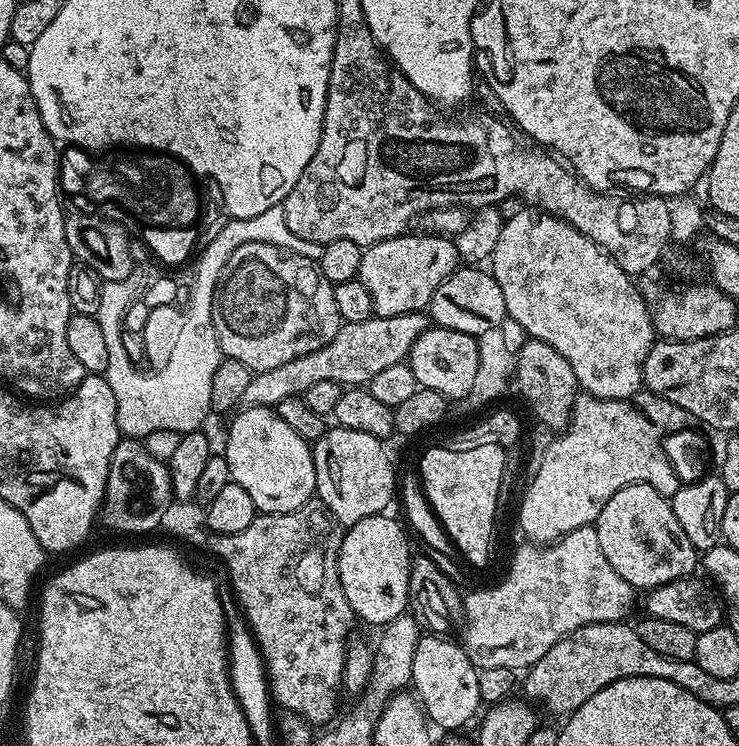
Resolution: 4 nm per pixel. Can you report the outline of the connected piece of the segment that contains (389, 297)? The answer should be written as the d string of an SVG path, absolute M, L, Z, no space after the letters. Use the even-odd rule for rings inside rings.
M405 234L364 248L358 279L370 290L372 311L377 316L424 312L431 305L434 290L461 263L455 239L447 235Z

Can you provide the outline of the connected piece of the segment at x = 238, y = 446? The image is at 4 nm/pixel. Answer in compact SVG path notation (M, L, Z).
M241 407L232 418L222 448L226 466L230 466L232 483L250 494L260 514L286 514L305 507L316 496L312 444L303 440L288 423L282 422L275 408Z

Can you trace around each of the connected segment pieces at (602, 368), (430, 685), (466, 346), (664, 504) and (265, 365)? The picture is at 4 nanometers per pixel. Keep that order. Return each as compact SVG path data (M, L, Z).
M525 206L520 214L504 221L490 259L490 271L502 290L507 317L518 322L531 339L554 346L570 362L577 385L587 395L617 400L641 391L646 354L658 340L656 327L652 325L650 304L648 308L643 294L636 289L637 281L614 262L610 253L574 230L564 217Z
M421 635L414 650L411 687L425 716L435 727L437 724L440 728L460 730L463 724L470 723L472 719L473 723L482 708L476 665L465 652L463 643L456 641L455 644L444 636Z
M430 326L414 342L408 355L407 364L414 370L417 385L429 388L452 402L463 401L474 386L479 368L479 342L477 337L462 334L462 330Z
M631 484L618 490L602 506L594 527L606 562L637 590L651 590L683 576L692 576L698 568L698 550L686 538L678 518L674 518L671 499L658 494L649 484Z
M261 240L246 242L234 250L234 254L228 256L227 262L224 263L224 269L220 271L220 278L216 286L216 296L212 299L212 321L216 327L216 337L220 343L220 351L227 359L242 362L242 366L249 368L252 373L261 372L262 370L274 370L274 366L283 366L285 362L290 362L290 358L298 358L310 354L314 350L322 350L334 334L338 334L342 323L338 314L338 305L334 302L334 290L332 284L320 272L319 263L305 256L300 256L296 252L287 252L285 248L279 248L273 244L267 244Z

